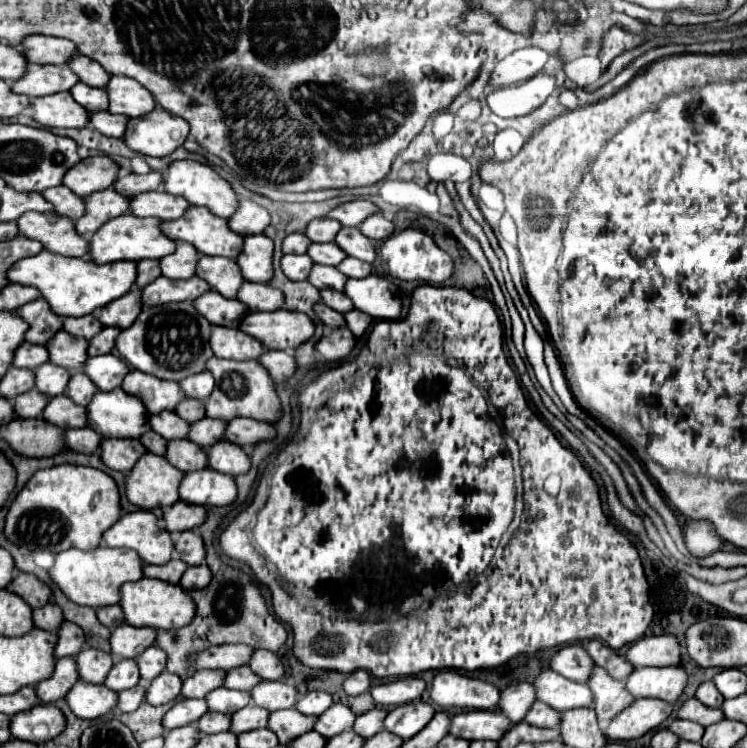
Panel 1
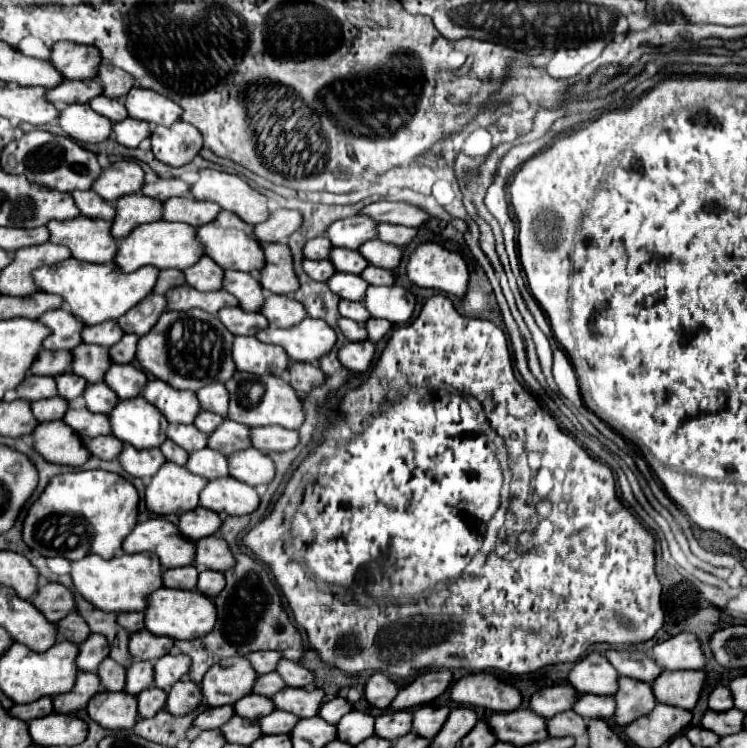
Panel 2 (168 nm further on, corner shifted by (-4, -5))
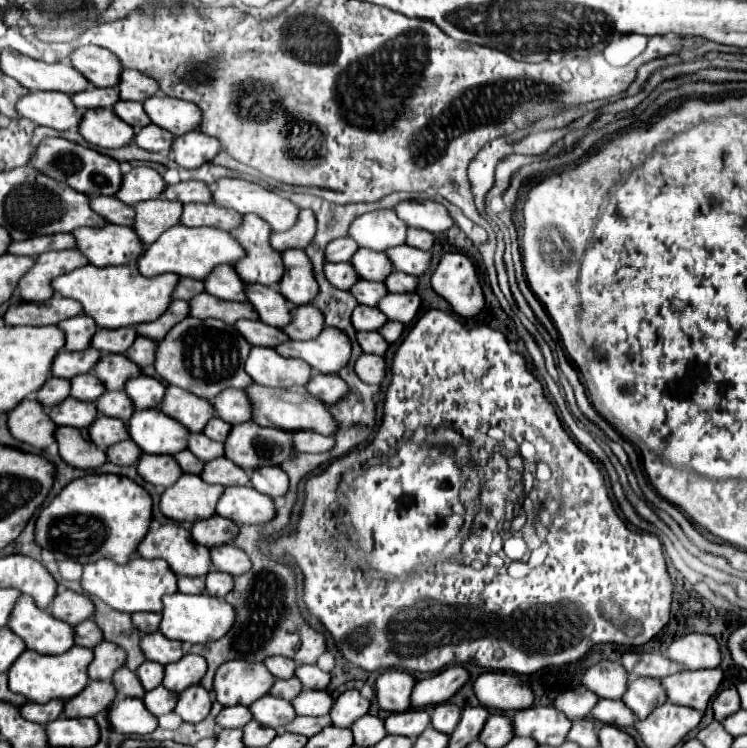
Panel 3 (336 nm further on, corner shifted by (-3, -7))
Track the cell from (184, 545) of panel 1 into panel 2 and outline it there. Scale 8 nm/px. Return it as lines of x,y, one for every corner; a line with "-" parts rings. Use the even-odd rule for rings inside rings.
205,537
195,543
195,563
203,563
207,569
213,571
227,571
235,567
235,557
231,555
227,543
221,537

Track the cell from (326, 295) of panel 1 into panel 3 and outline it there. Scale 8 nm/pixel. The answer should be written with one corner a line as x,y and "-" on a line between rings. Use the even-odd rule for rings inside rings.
358,305
352,313
352,323
356,331
378,331
386,321
388,319
384,317
384,313
380,313
380,309
376,307

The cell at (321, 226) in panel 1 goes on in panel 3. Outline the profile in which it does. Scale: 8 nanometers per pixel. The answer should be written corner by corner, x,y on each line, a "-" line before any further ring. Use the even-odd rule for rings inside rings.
378,209
364,213
350,225
350,237
366,249
372,251
386,251
390,247
406,243
408,225
396,217
394,209

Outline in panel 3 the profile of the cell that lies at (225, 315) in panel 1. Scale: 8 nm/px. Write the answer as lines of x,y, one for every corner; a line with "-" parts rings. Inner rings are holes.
242,319
242,321
236,323
236,329
246,337
246,341
250,345
260,345
260,347
274,349
276,345
280,345
280,341
290,341
284,331
280,331
276,327
270,327
262,321

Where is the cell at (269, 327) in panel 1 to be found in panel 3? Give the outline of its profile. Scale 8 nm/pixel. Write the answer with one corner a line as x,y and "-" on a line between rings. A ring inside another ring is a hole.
324,327
320,337
310,341
288,341
278,345
276,351
282,357
302,359
326,375
338,375
350,363
352,343
340,329

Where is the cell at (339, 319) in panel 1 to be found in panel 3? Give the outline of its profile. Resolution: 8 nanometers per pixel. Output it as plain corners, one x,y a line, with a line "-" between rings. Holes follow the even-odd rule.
358,331
358,343
362,345
364,353
374,353
374,355
384,355
388,349
388,343
378,331

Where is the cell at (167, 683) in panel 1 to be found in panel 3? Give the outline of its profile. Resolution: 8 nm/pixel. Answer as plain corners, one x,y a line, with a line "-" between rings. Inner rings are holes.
192,685
180,693
176,713
188,723
200,723
212,709
210,693
202,685

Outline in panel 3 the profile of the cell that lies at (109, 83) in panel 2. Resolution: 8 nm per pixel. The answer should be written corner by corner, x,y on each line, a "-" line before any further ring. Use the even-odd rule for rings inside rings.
124,69
122,71
118,89
120,89
120,97
122,99
140,101
140,103
160,91
158,83
152,77
144,75
140,71
134,71
134,69

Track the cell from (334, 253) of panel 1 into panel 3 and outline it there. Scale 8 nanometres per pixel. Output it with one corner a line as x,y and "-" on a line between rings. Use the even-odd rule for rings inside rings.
358,249
352,257
352,265
366,281
384,281
384,277
394,271
392,261
388,261
386,253
376,253
370,249

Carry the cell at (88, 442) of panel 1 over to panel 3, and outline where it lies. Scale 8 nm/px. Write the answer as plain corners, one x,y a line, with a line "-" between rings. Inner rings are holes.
128,439
108,447
106,455
108,455
108,461
116,465
136,465
136,461
140,459
140,449
136,449
136,445
132,445
132,441

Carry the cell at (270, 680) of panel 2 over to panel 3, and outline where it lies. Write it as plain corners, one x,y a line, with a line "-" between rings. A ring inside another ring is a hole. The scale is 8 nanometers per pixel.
292,677
292,679
276,679
276,685
272,687
270,695
292,701
292,697
298,697
300,691
302,691
300,679
296,679
296,677

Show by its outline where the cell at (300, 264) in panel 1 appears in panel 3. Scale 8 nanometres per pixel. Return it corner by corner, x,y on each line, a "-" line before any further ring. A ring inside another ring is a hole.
328,263
324,271
326,271
326,279
338,289
350,289
356,283
356,279
360,279
352,263

